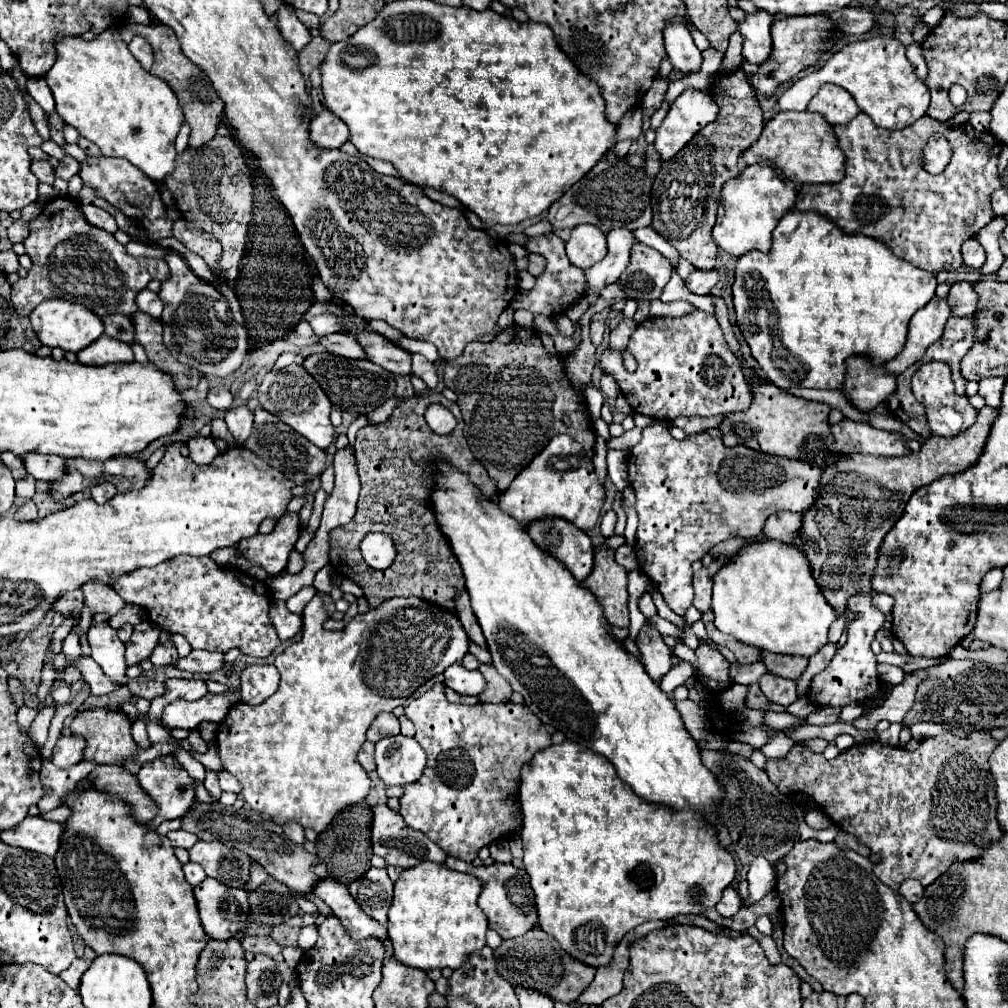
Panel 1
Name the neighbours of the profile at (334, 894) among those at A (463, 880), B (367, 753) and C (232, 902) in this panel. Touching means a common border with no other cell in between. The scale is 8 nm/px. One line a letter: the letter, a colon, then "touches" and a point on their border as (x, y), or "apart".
A: touches (387, 932)
B: apart
C: apart

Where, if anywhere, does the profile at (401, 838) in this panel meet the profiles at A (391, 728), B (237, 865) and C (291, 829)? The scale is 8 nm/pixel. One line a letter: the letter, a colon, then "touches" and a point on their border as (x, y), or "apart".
A: apart
B: apart
C: apart

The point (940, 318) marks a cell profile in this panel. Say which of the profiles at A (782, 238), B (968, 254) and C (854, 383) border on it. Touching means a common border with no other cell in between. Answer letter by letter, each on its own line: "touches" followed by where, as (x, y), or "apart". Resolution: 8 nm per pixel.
A: touches (908, 329)
B: apart
C: touches (888, 371)

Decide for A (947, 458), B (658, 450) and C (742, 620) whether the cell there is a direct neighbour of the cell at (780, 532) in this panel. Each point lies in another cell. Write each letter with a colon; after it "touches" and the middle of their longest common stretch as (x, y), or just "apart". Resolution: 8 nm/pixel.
A: touches (800, 531)
B: touches (775, 513)
C: touches (777, 539)

